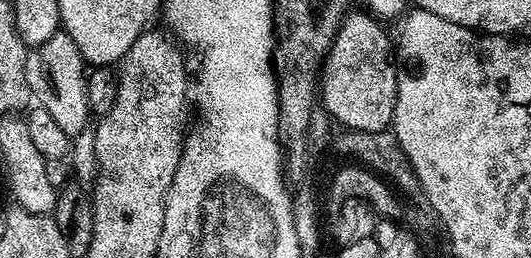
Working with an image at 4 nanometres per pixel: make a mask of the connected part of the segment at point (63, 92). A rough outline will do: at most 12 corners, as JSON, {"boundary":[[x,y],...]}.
{"boundary":[[63,30],[26,58],[32,100],[73,138],[89,127],[86,65]]}

